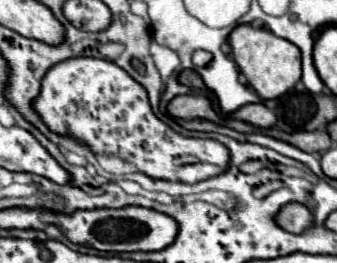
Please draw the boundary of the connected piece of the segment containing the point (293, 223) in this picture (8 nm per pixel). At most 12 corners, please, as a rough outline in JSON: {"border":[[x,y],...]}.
{"border":[[297,202],[285,204],[275,222],[285,232],[301,234],[313,214]]}

